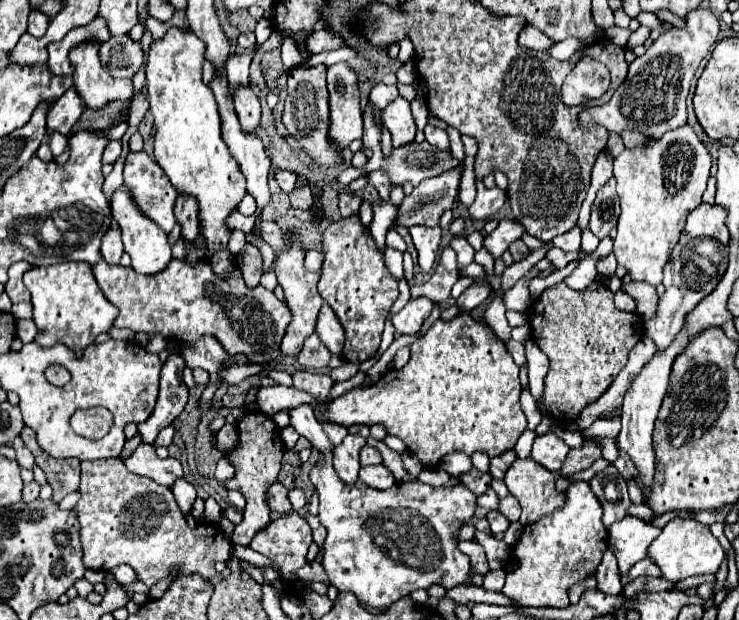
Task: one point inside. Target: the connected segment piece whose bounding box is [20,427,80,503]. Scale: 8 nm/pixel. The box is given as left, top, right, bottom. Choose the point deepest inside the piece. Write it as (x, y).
(63, 475)

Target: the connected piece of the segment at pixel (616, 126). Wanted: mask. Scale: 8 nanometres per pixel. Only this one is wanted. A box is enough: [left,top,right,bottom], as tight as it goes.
[580,7,720,137]

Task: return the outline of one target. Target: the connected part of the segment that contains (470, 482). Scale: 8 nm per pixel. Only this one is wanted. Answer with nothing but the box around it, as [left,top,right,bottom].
[460,469,492,497]

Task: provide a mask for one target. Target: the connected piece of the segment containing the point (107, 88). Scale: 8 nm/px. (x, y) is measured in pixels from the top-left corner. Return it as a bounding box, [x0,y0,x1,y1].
[70,41,134,109]

